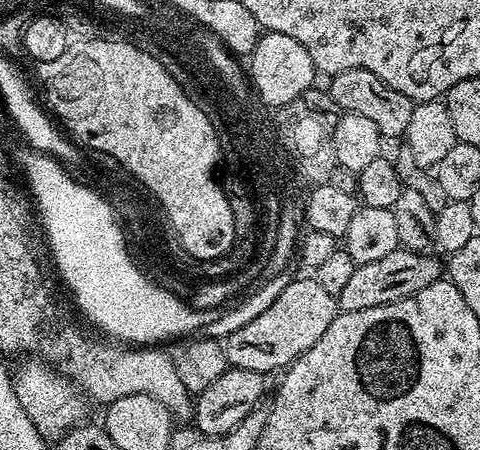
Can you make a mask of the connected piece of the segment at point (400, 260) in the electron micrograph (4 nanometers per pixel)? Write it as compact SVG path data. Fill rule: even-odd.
M403 247L390 251L383 259L374 259L374 263L356 266L354 275L346 282L346 287L338 295L338 309L341 313L350 311L366 311L366 307L378 307L412 293L422 291L430 283L441 280L442 265L427 252L416 252Z

